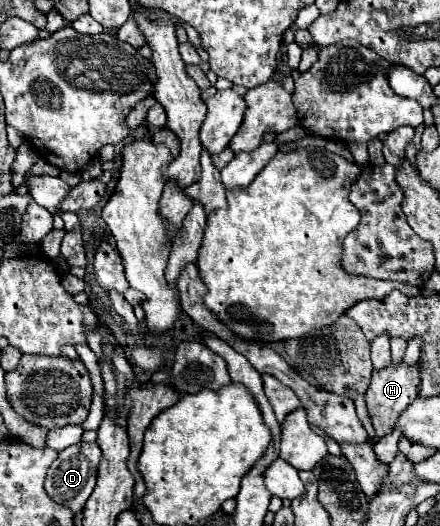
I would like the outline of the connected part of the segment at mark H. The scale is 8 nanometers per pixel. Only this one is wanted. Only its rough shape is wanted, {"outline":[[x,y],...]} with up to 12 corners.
{"outline":[[421,364],[373,372],[365,392],[375,428],[387,436],[417,398]]}

